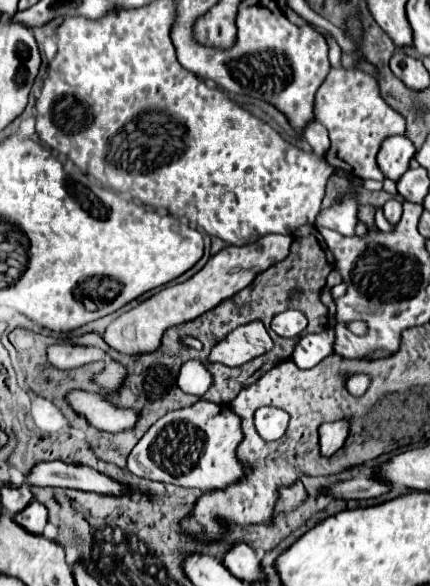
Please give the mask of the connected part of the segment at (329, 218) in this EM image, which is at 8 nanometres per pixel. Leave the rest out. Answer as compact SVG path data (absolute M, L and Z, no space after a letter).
M345 196L341 201L336 201L329 208L321 210L316 217L316 225L352 237L356 227L356 209L357 201L352 196Z

